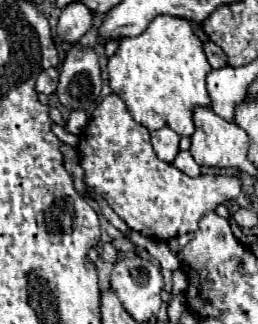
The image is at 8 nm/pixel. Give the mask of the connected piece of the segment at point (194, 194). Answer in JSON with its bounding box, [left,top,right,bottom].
[78,93,242,241]

